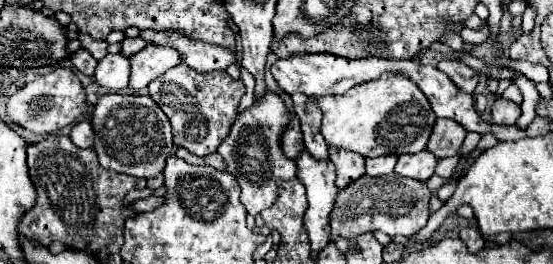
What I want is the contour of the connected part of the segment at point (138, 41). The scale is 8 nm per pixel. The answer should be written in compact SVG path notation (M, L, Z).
M135 37L135 39L123 39L123 43L121 43L121 55L133 55L133 53L137 53L137 51L141 51L145 47L145 41L141 39L141 37Z

